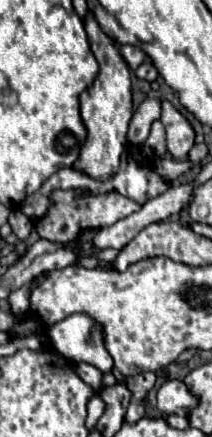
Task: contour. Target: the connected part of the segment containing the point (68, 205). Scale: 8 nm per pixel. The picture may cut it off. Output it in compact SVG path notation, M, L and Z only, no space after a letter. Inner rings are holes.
M55 190L51 192L49 212L35 224L35 232L39 234L39 238L45 238L45 240L67 242L67 240L75 240L75 236L79 236L79 232L85 232L87 228L99 230L99 228L111 226L117 220L131 216L139 208L141 208L139 204L121 196L119 192L93 194L89 190Z

